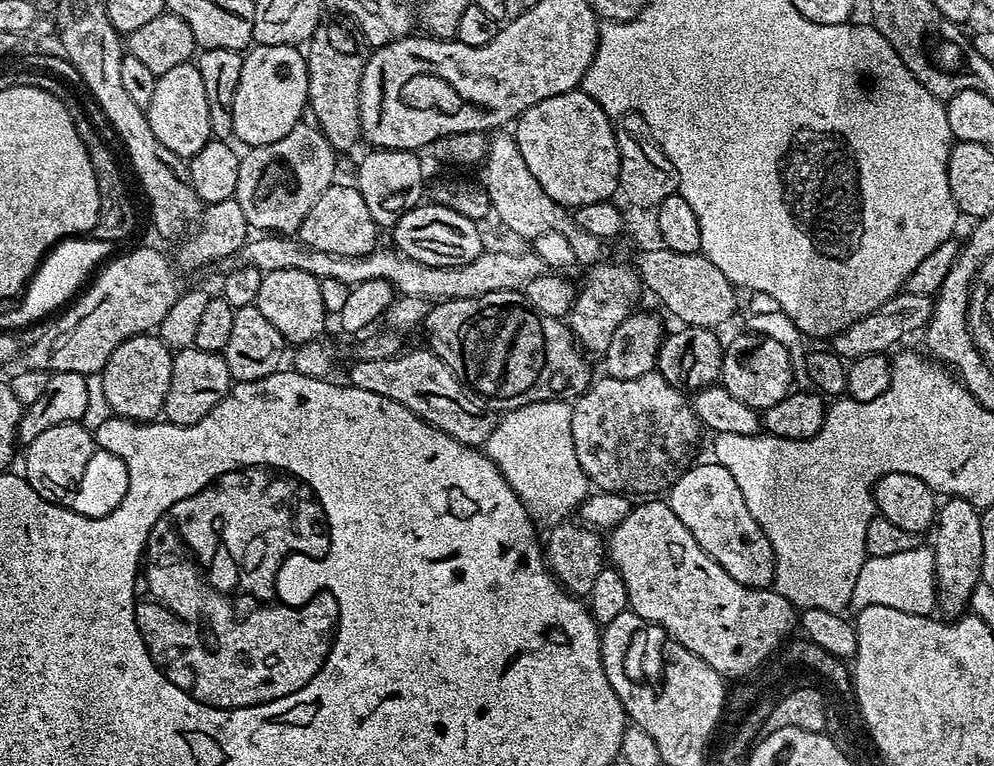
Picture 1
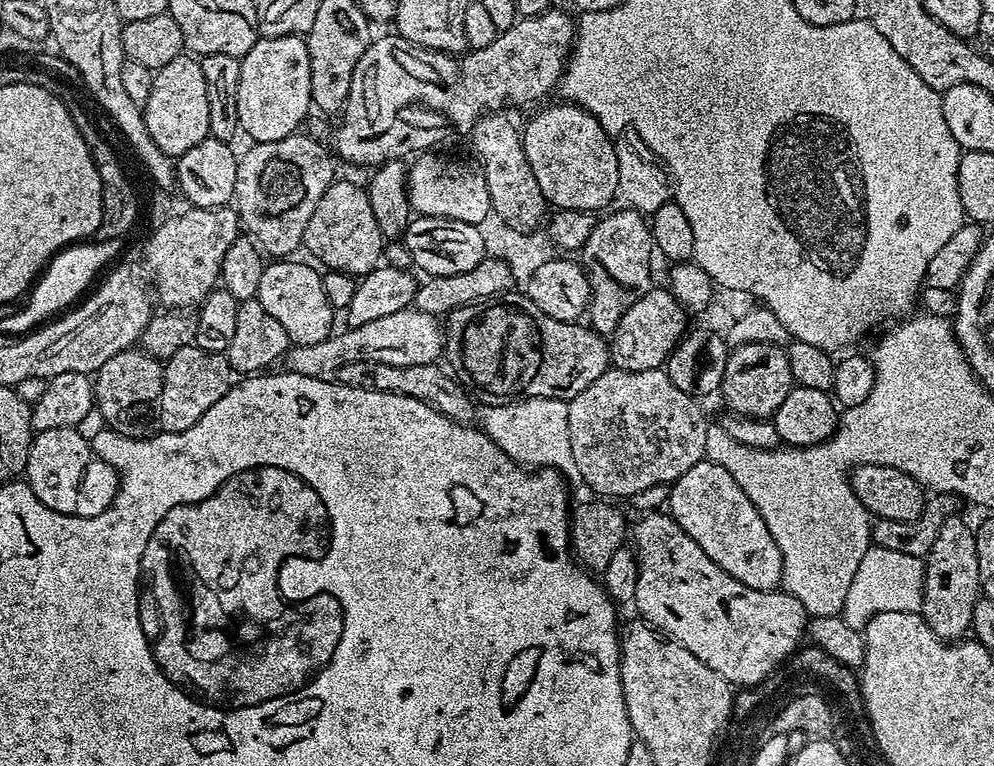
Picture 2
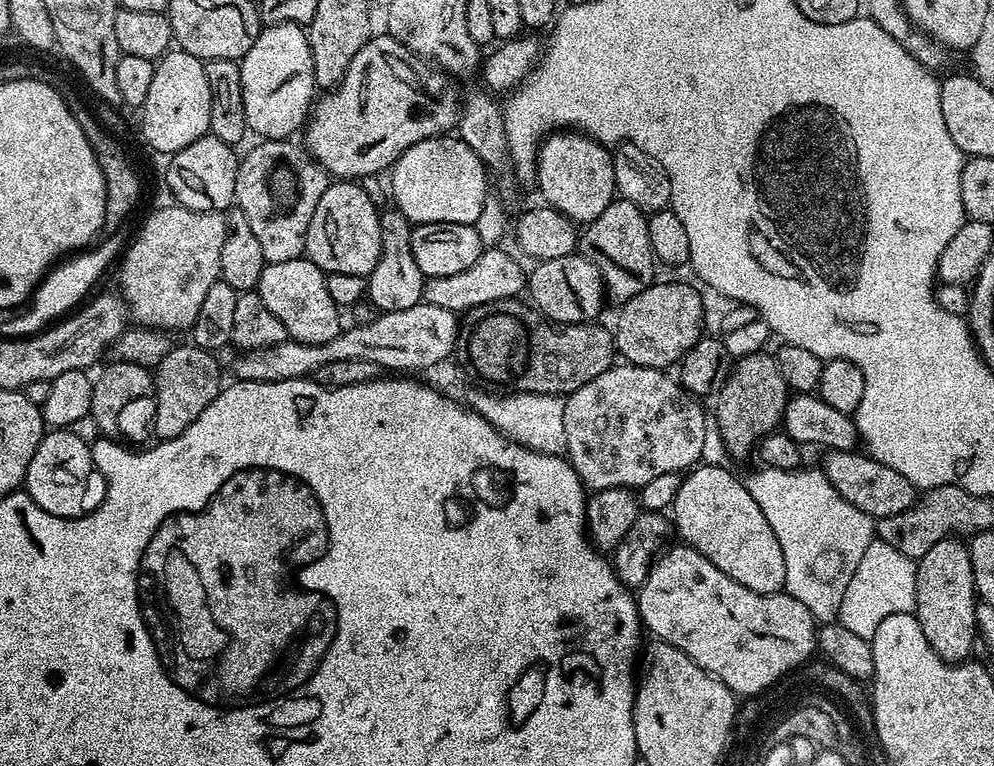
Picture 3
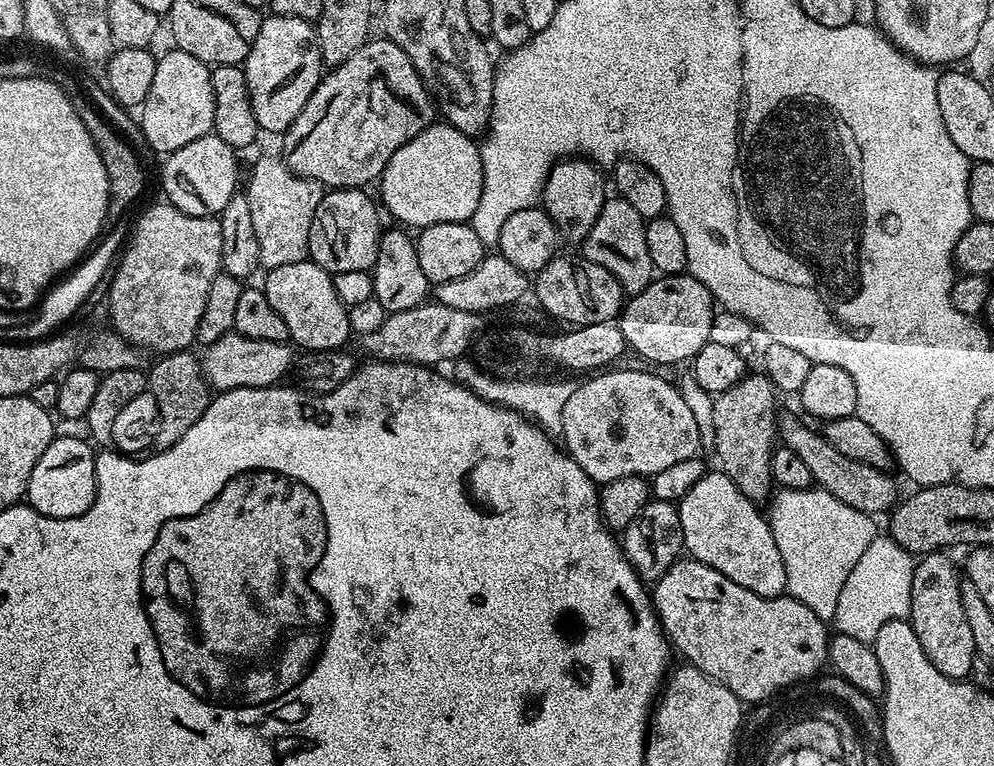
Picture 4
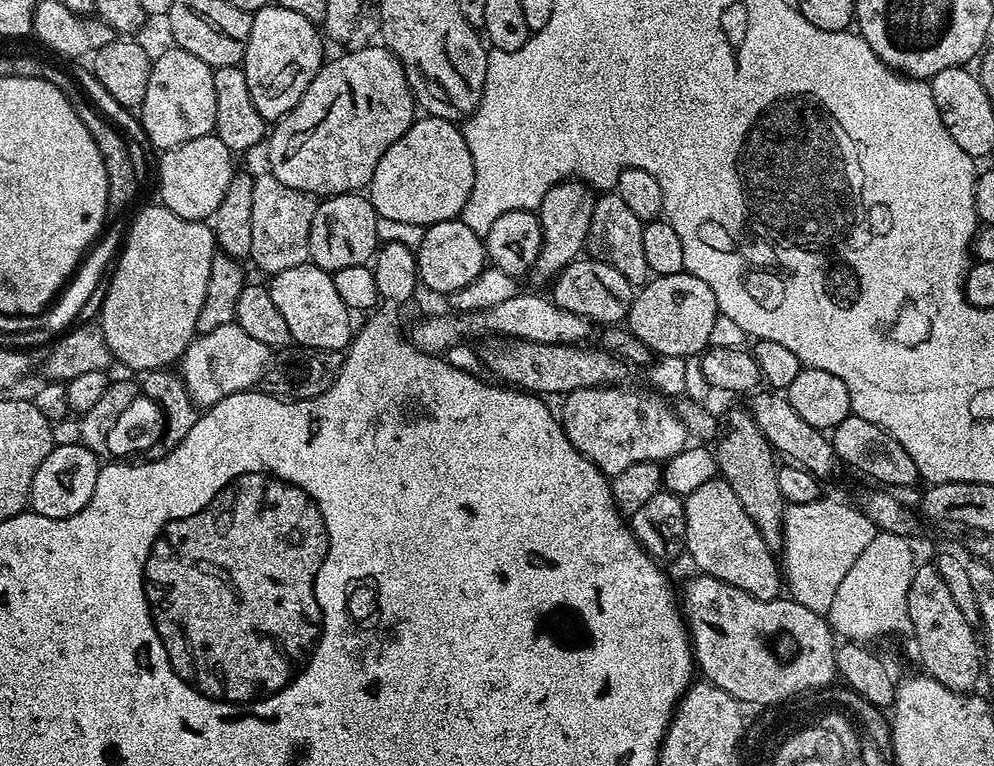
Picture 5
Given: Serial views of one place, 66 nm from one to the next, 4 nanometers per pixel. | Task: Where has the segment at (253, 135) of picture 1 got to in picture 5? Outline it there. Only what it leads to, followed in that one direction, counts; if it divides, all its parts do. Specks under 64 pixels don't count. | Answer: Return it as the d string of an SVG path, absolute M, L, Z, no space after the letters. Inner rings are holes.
M269 2L252 16L252 30L248 35L242 67L246 74L246 86L250 86L250 98L254 98L254 106L265 122L283 118L300 101L302 94L318 74L320 65L325 63L324 44L320 41L322 36L320 32L316 33L316 28L313 21L302 18L302 14L294 14L294 10L286 10L279 2Z

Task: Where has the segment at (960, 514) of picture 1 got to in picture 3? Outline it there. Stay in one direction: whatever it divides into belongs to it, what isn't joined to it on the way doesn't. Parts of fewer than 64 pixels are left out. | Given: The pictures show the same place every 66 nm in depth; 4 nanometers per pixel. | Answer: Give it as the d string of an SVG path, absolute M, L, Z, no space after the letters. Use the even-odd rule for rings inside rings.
M960 538L934 542L934 547L916 565L916 621L926 634L926 642L944 659L945 664L967 661L978 633L975 610L978 603L972 556L968 544Z

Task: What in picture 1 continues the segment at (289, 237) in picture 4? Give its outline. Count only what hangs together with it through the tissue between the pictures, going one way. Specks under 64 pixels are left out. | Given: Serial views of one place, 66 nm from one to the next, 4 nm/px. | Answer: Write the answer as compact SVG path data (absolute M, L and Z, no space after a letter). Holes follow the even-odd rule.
M296 124L286 138L278 138L278 142L266 146L248 148L246 154L240 156L235 199L242 206L249 229L264 234L299 233L302 218L310 214L310 206L314 206L337 179L337 151L318 127L309 124Z

